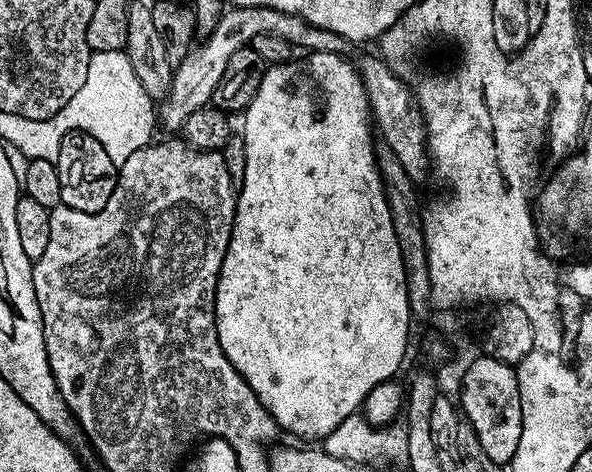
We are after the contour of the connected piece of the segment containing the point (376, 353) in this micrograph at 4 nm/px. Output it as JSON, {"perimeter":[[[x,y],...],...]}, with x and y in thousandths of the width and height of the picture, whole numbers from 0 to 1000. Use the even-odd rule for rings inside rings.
{"perimeter":[[[524,110],[488,131],[451,138],[439,186],[412,235],[416,252],[405,275],[405,290],[416,307],[412,381],[399,411],[392,492],[361,612],[361,684],[378,754],[385,754],[392,780],[405,788],[419,822],[432,831],[439,856],[446,856],[471,913],[483,917],[485,911],[503,928],[549,932],[563,911],[574,907],[574,898],[581,898],[581,890],[600,883],[613,867],[613,852],[628,822],[672,792],[669,788],[686,758],[686,722],[693,716],[696,667],[682,551],[676,551],[676,517],[669,517],[669,500],[662,492],[662,458],[655,449],[655,424],[649,415],[645,375],[632,335],[635,292],[628,282],[625,214],[618,210],[610,157],[600,133],[588,125],[574,114]]]}

